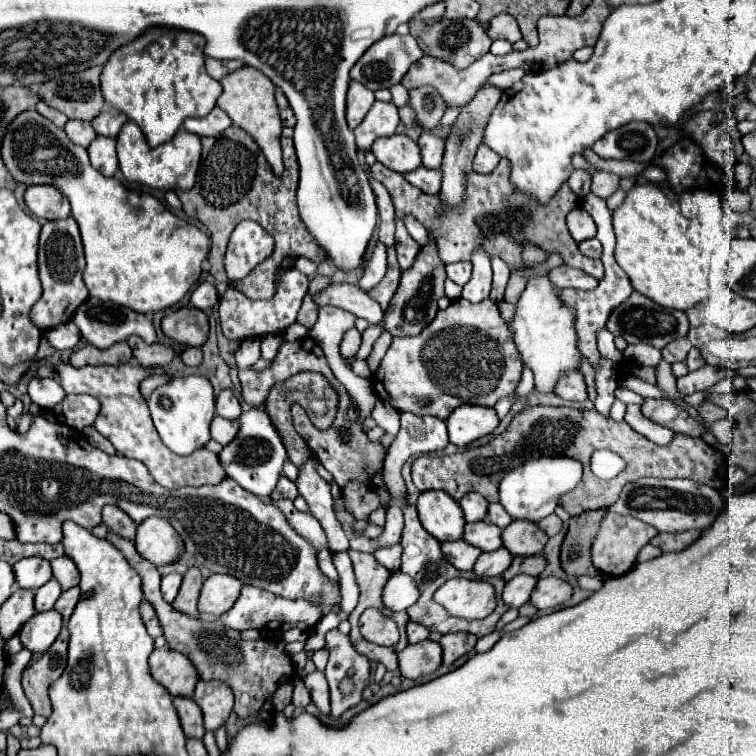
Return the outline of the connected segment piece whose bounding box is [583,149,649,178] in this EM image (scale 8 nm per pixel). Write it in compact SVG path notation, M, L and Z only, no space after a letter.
M587 149L583 153L586 160L595 166L598 170L605 170L605 172L611 172L619 178L627 178L627 176L637 176L641 174L649 164L637 164L632 160L605 160L599 158L592 149Z

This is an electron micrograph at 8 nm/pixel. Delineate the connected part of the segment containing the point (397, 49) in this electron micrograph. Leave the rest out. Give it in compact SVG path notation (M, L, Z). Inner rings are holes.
M391 34L375 42L363 58L359 58L351 70L351 78L373 92L391 88L401 82L409 66L421 56L423 52L411 34Z

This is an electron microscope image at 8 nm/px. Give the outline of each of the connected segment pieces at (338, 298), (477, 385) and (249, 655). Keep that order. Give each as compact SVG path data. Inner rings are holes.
M347 282L329 284L325 290L313 296L313 302L317 310L323 306L337 306L337 308L355 314L357 318L369 320L371 324L379 324L383 318L381 306L373 298L369 298L369 294L359 290L359 286L353 286Z
M463 298L451 302L445 310L439 310L435 320L423 328L419 336L411 338L393 338L385 358L379 366L379 378L373 378L373 386L379 396L389 402L399 412L413 414L429 414L439 420L447 420L449 414L461 404L479 404L479 406L495 406L495 402L503 396L515 392L515 386L521 380L523 362L515 344L511 344L511 332L507 330L507 322L501 318L499 308L491 300L483 300L479 304L471 304ZM427 396L431 404L427 408L417 408L415 398Z
M109 532L109 540L117 550L123 552L123 556L131 564L131 568L143 578L143 584L141 584L143 596L145 596L145 600L149 600L153 604L169 648L185 654L193 662L193 666L197 668L201 680L223 680L223 682L227 682L231 686L231 690L235 690L235 712L239 716L257 718L259 712L267 706L269 698L281 686L281 682L287 682L293 674L293 662L283 650L285 642L281 642L281 644L273 644L269 640L245 642L245 640L239 638L237 630L223 628L219 632L213 632L209 628L209 622L187 618L185 614L171 610L171 604L163 602L163 598L161 598L161 590L159 590L161 576L159 576L157 568L151 562L147 562L145 558L141 558L141 554L135 550L131 540L121 538L113 532Z

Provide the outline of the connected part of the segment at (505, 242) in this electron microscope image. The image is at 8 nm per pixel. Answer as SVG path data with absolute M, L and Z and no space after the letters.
M501 160L499 166L491 174L469 172L467 174L467 186L465 186L463 204L457 206L457 208L449 208L447 214L441 216L441 212L439 212L439 206L441 206L439 194L431 196L431 194L421 192L419 188L411 186L405 180L403 174L393 172L393 170L385 168L379 162L371 166L371 174L391 194L391 200L393 200L393 206L395 206L395 218L403 220L405 216L413 216L427 230L431 230L435 234L437 252L439 252L439 258L443 260L443 264L469 260L471 250L475 246L483 246L489 252L489 256L499 254L509 266L519 268L521 266L521 242L523 240L531 240L531 242L535 242L537 246L541 246L549 254L559 252L567 266L579 268L579 270L591 274L597 280L603 278L603 264L601 264L601 260L585 258L579 252L577 242L567 232L565 216L573 208L579 206L575 194L569 190L567 184L559 190L559 194L555 194L555 198L547 206L541 206L541 204L533 202L531 198L527 198L527 196L523 196L523 194L519 194L519 192L515 192L511 188L509 162Z

